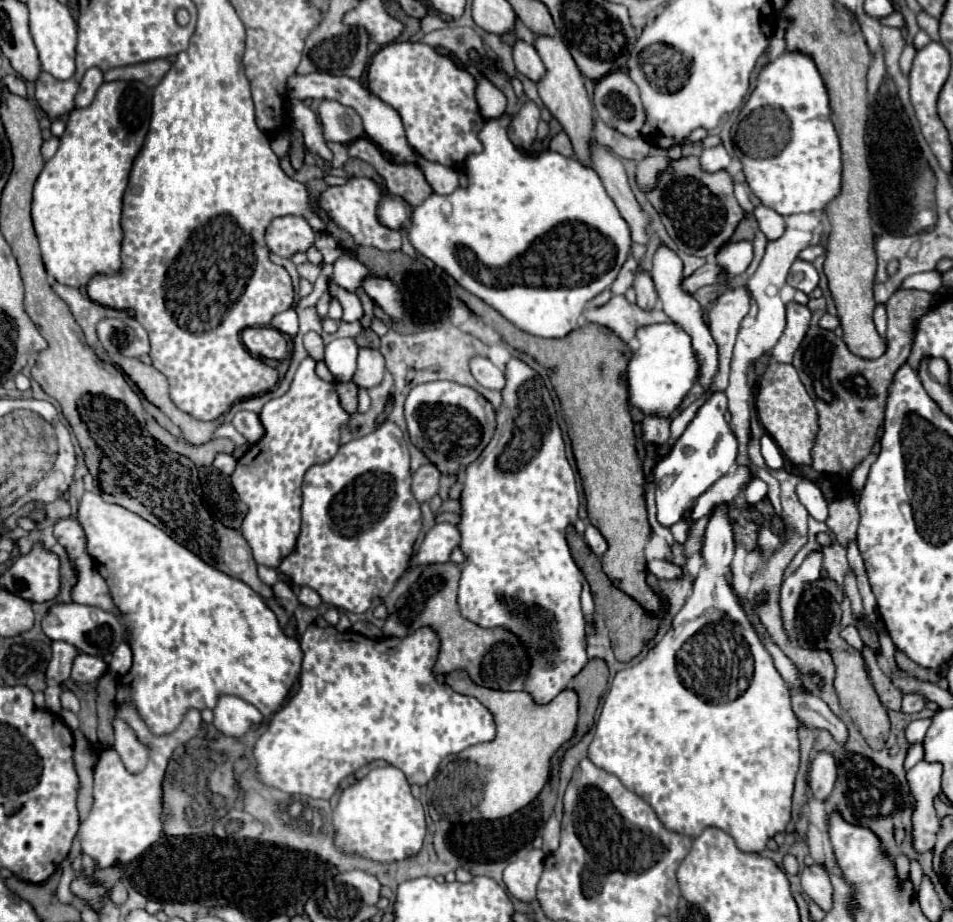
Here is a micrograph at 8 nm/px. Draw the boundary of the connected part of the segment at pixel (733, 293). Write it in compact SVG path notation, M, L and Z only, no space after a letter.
M745 287L723 291L709 307L709 329L719 347L719 369L711 381L709 393L725 391L729 379L729 363L737 339L739 323L749 313L749 297Z

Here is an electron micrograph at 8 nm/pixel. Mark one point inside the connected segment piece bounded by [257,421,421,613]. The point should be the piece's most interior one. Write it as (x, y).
(359, 527)

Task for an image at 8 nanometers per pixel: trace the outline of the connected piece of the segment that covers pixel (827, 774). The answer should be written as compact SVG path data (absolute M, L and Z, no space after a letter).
M819 751L815 759L811 761L809 769L809 787L815 797L827 799L833 791L833 785L837 781L837 763L835 757L827 751Z

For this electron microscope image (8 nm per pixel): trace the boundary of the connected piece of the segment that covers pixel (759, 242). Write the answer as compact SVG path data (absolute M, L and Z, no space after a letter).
M757 231L757 235L755 235L755 241L753 241L755 257L753 257L753 261L751 261L749 269L747 269L747 275L751 275L751 273L753 273L753 267L757 267L757 265L759 265L761 257L763 257L763 253L765 253L765 245L767 245L767 239L765 239L765 235L763 235L761 231Z

